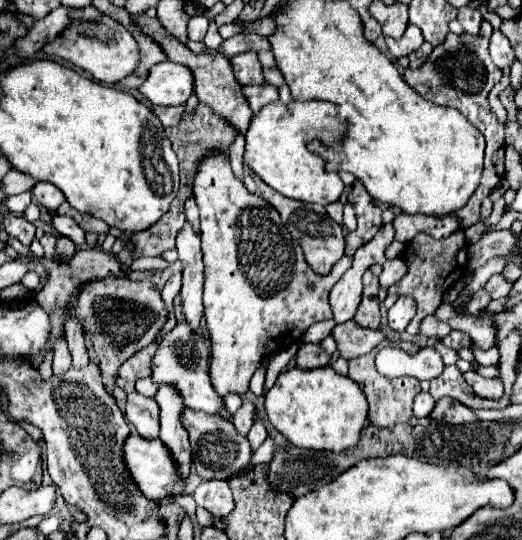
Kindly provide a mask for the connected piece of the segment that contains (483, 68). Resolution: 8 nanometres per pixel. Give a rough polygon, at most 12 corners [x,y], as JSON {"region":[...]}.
{"region":[[454,35],[404,81],[458,109],[486,139],[480,187],[456,211],[480,219],[504,179],[504,125],[488,93],[502,79],[488,39]]}

